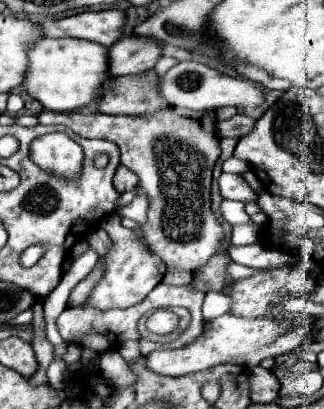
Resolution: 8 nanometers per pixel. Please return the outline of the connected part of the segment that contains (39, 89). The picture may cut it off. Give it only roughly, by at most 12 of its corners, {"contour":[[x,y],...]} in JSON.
{"contour":[[41,38],[23,86],[43,108],[97,102],[111,74],[105,46]]}

